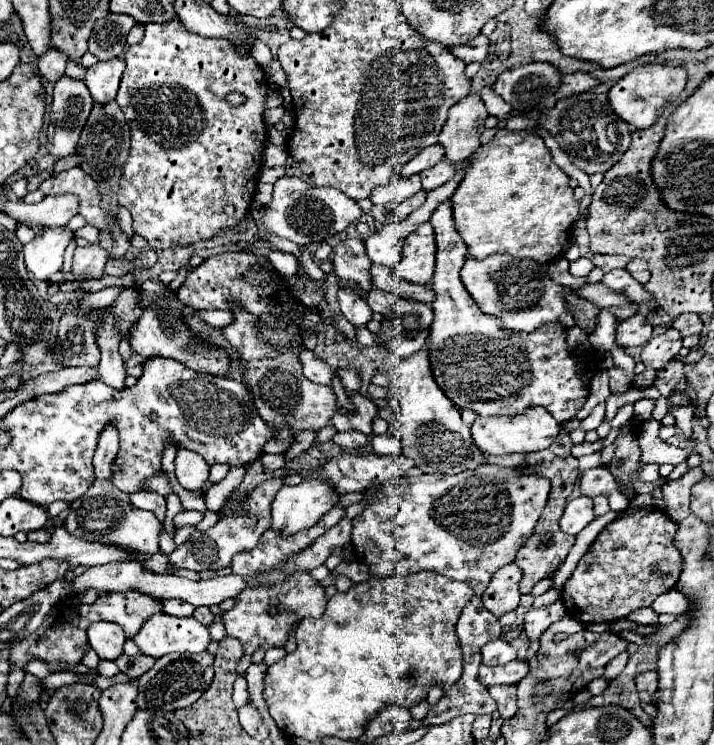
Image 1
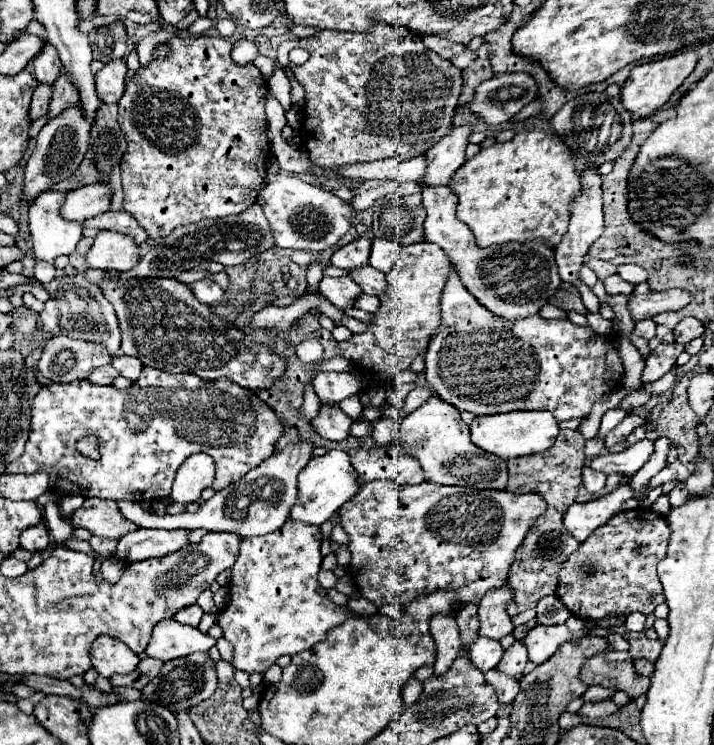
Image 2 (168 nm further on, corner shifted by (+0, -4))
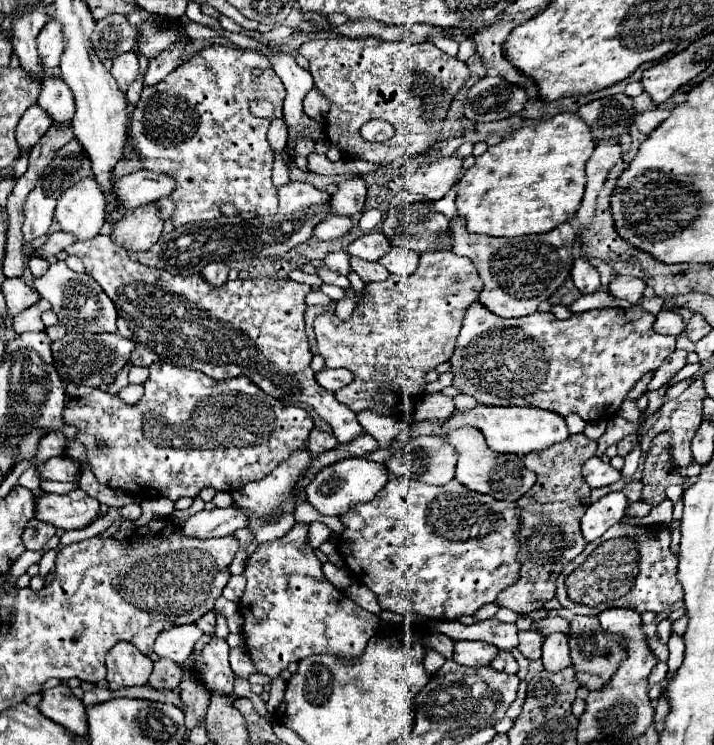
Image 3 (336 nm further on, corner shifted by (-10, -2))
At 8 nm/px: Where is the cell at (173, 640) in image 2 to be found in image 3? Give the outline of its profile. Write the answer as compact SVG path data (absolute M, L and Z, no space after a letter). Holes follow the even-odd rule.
M196 625L172 627L158 635L158 639L154 643L154 653L158 657L168 657L182 665L190 657L192 647L200 639L200 635L202 635L202 631Z

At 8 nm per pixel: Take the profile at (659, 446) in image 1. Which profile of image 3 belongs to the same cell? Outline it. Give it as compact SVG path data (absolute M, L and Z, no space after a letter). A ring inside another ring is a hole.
M622 491L608 493L606 497L592 503L582 517L584 539L594 541L602 537L602 533L606 533L614 523L620 523L626 507L628 507L628 499L624 497Z

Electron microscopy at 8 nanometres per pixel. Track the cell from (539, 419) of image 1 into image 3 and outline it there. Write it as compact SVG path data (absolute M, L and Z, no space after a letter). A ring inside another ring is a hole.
M476 405L468 411L454 411L444 425L448 429L460 429L460 427L476 427L486 437L486 443L496 453L514 453L514 455L526 455L532 451L548 449L554 443L568 439L568 429L564 423L564 417L536 407L488 407L488 405Z

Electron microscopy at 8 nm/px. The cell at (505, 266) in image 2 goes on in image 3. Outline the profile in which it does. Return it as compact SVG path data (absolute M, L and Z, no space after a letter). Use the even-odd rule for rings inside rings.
M458 217L450 221L450 233L454 241L452 253L468 257L478 269L480 279L484 281L480 303L502 319L534 313L538 303L546 301L568 279L574 263L574 243L578 239L574 225L568 221L562 223L558 229L552 229L550 233L504 239L468 233L462 217Z

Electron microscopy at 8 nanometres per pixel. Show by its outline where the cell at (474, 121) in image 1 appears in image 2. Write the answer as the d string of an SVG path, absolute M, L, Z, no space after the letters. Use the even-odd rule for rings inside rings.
M470 125L454 127L448 135L444 135L432 149L428 149L428 173L424 177L424 185L448 185L452 175L466 161L468 137L472 135Z

